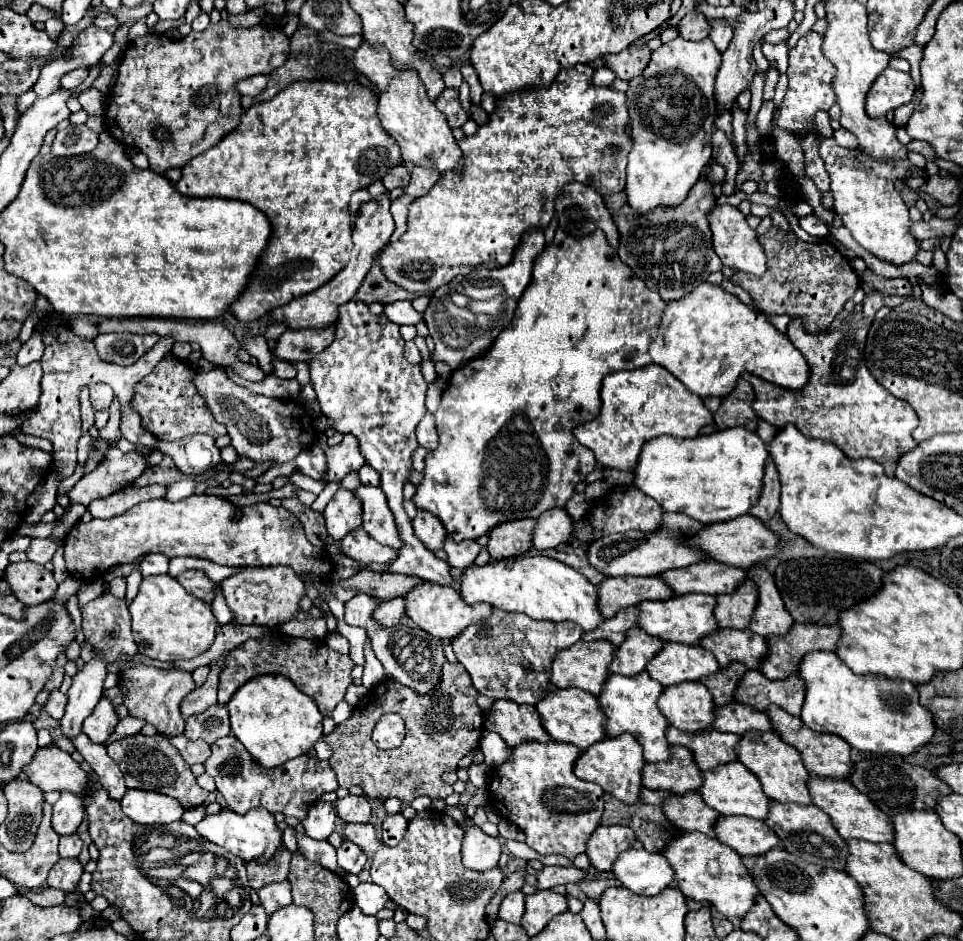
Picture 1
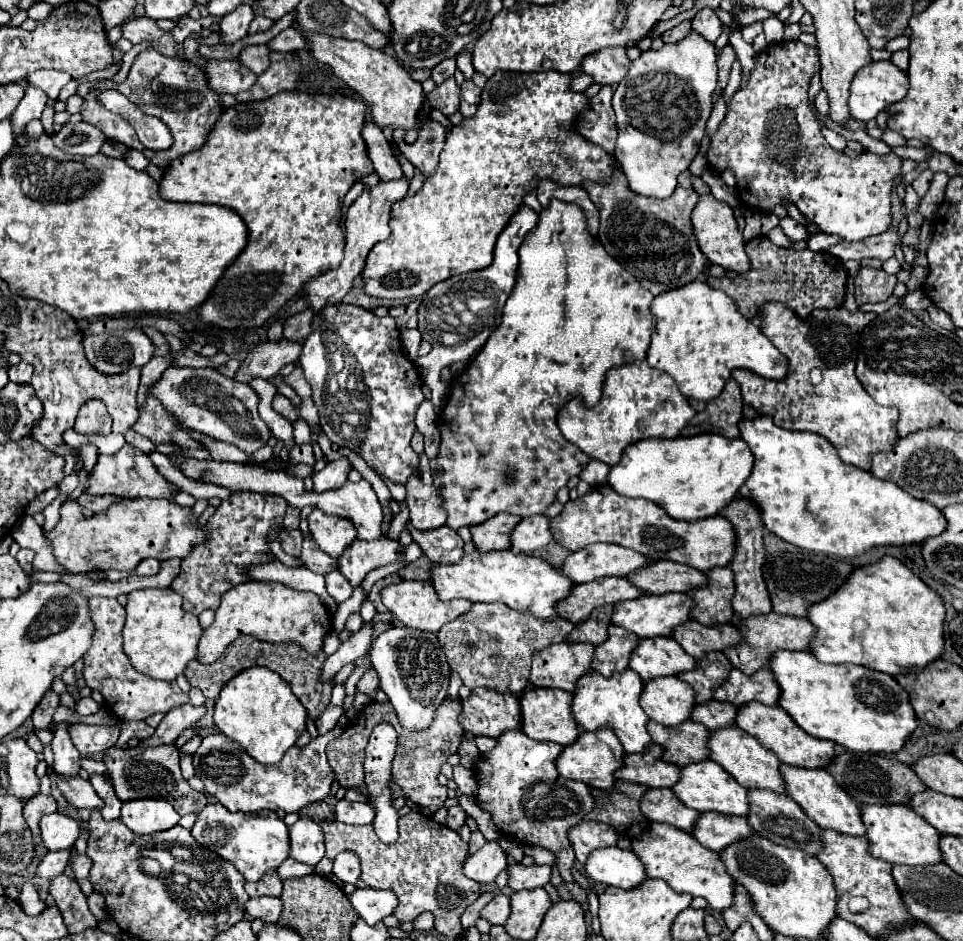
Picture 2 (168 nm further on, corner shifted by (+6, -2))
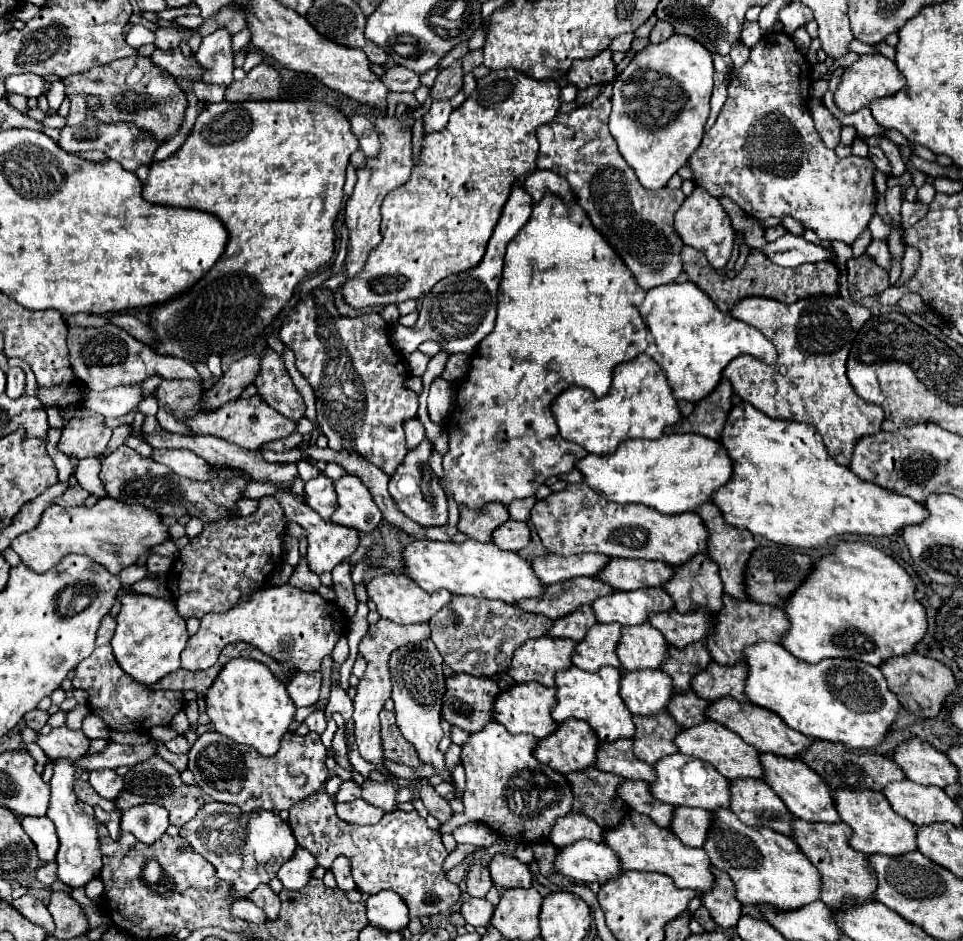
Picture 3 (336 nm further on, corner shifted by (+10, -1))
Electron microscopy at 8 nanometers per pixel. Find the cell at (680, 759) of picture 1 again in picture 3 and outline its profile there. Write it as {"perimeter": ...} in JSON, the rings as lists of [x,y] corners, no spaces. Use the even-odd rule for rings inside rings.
{"perimeter":[[[634,740],[602,742],[598,748],[596,766],[602,772],[612,772],[624,776],[626,780],[644,780],[648,784],[656,782],[654,766],[634,756]]]}

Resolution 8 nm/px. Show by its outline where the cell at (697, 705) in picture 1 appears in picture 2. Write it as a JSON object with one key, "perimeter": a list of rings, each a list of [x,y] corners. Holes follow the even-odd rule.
{"perimeter":[[[658,677],[644,683],[640,693],[640,707],[652,721],[674,727],[690,719],[694,691],[678,677]]]}

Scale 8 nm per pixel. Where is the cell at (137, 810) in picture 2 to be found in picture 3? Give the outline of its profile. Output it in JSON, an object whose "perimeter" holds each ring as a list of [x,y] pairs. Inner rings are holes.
{"perimeter":[[[140,804],[122,812],[122,832],[134,834],[144,844],[154,844],[168,826],[168,810],[158,804]]]}

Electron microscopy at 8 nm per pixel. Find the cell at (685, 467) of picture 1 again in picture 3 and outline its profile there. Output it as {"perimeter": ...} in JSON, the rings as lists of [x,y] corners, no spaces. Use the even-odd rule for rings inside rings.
{"perimeter":[[[670,434],[658,440],[626,440],[618,446],[618,450],[610,456],[586,456],[578,460],[576,468],[584,474],[586,484],[600,488],[606,500],[618,504],[644,504],[662,514],[682,514],[682,512],[696,512],[698,506],[710,502],[710,496],[728,484],[734,472],[732,458],[728,456],[722,442],[700,436],[700,434]]]}

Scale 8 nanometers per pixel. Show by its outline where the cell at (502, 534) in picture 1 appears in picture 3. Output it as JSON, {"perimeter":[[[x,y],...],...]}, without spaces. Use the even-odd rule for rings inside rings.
{"perimeter":[[[486,504],[482,512],[470,512],[468,508],[460,508],[458,530],[472,540],[490,542],[492,532],[506,520],[510,520],[510,514],[502,504]]]}

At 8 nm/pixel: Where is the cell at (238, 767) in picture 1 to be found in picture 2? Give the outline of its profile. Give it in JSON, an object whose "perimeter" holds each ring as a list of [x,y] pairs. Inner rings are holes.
{"perimeter":[[[222,733],[208,735],[194,753],[196,775],[204,781],[206,791],[220,801],[228,811],[254,813],[260,809],[284,809],[286,813],[298,813],[298,809],[308,803],[320,801],[330,793],[334,771],[326,761],[326,745],[332,735],[320,735],[312,739],[306,747],[296,747],[286,751],[286,757],[278,765],[262,765],[254,761],[236,741]]]}

